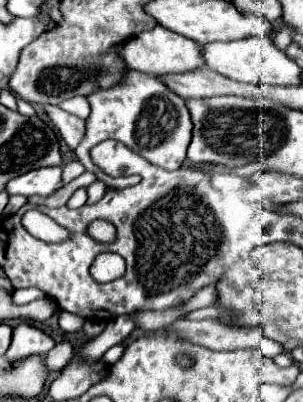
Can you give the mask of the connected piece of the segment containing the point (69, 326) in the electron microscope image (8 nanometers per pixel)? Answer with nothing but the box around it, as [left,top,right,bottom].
[58,311,84,333]

